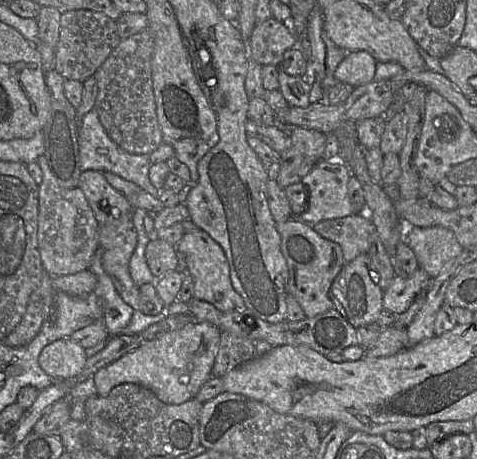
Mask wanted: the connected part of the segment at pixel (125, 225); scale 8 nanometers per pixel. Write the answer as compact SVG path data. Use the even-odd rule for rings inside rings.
M132 214L98 226L99 245L103 248L102 265L122 300L134 310L140 310L139 287L129 271L129 262L136 249L138 234Z

